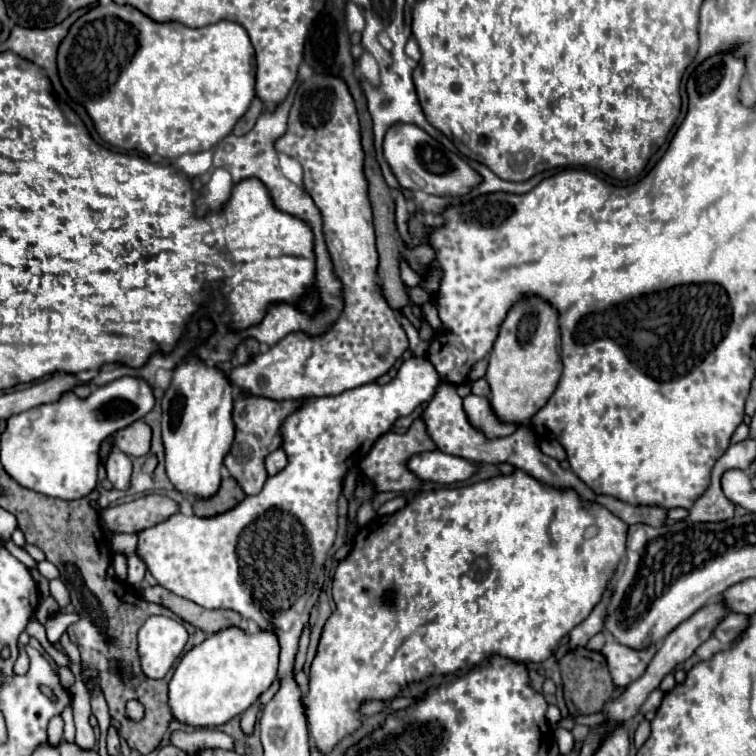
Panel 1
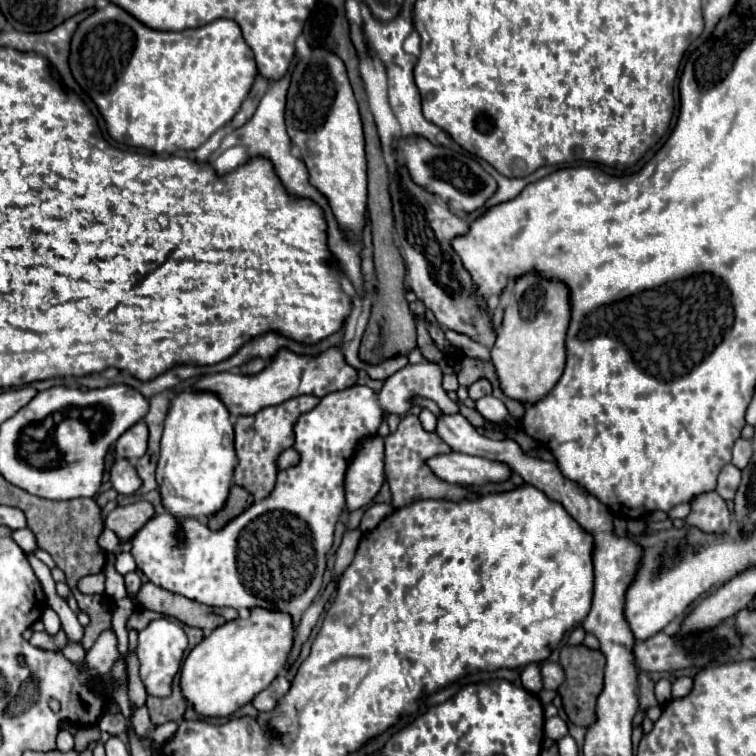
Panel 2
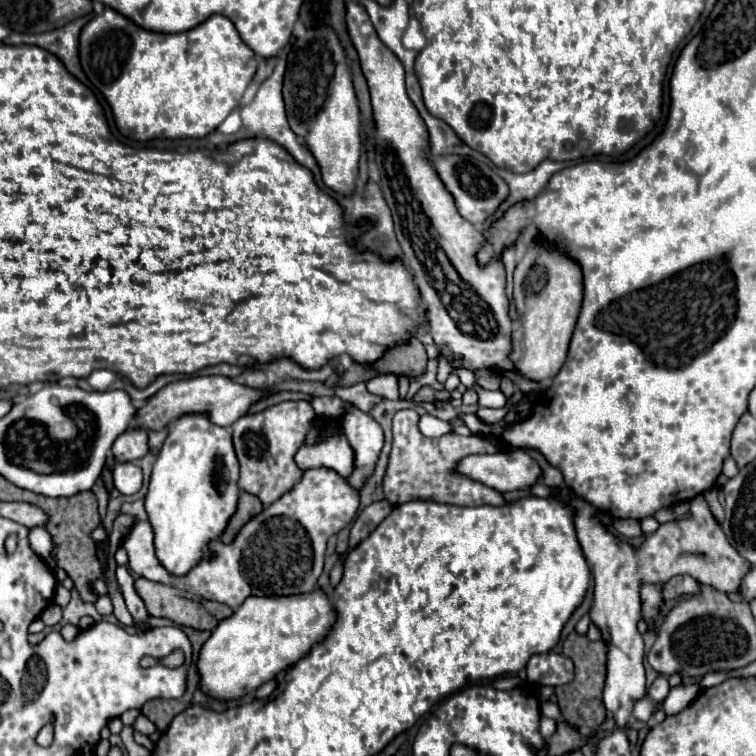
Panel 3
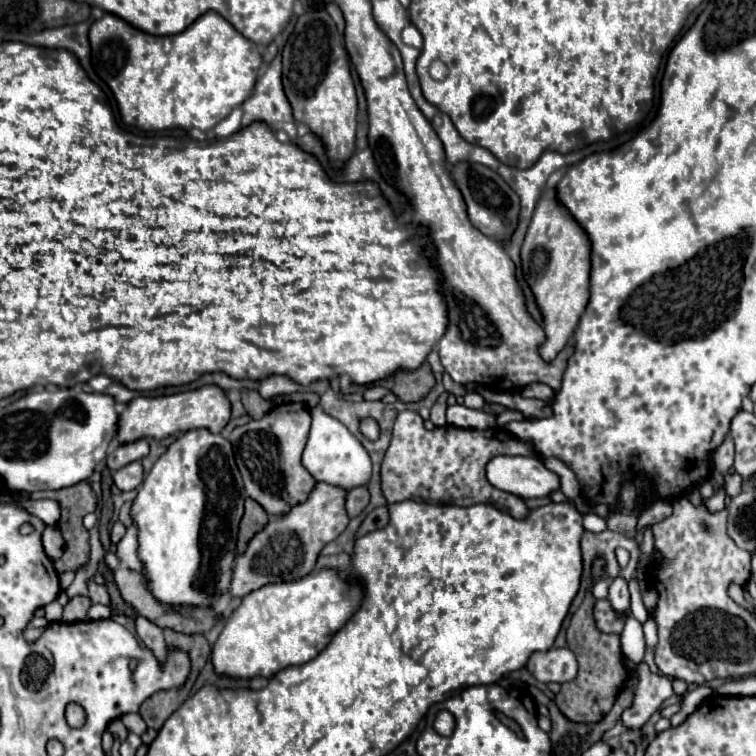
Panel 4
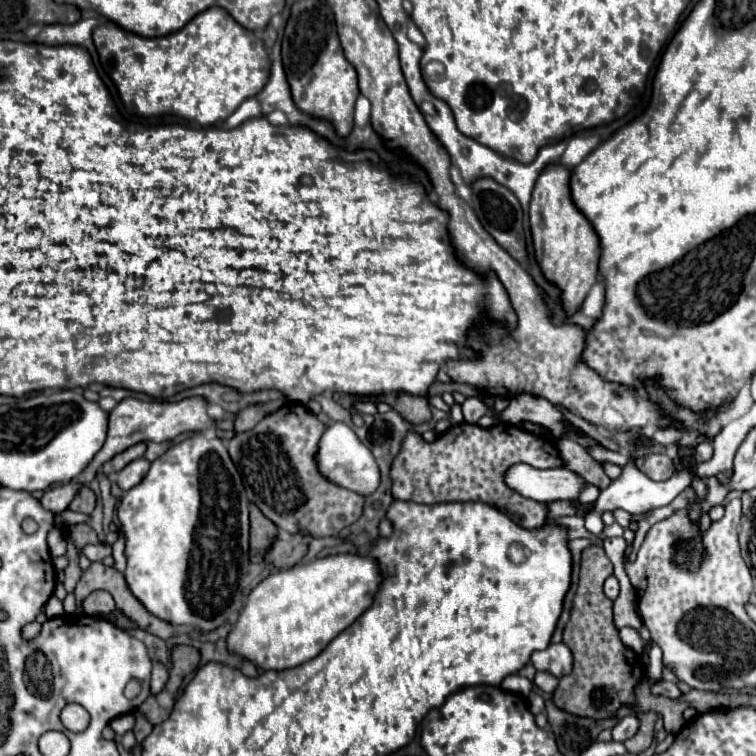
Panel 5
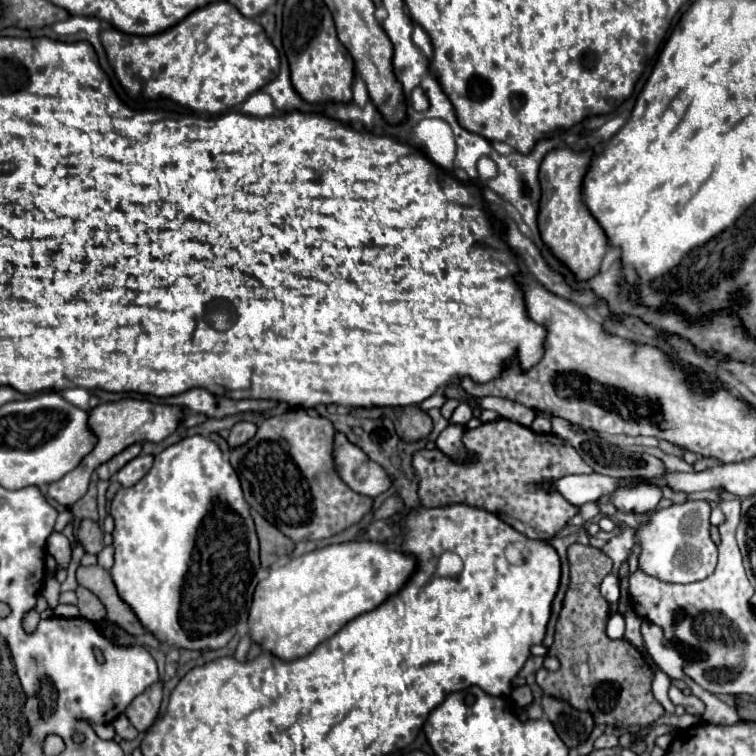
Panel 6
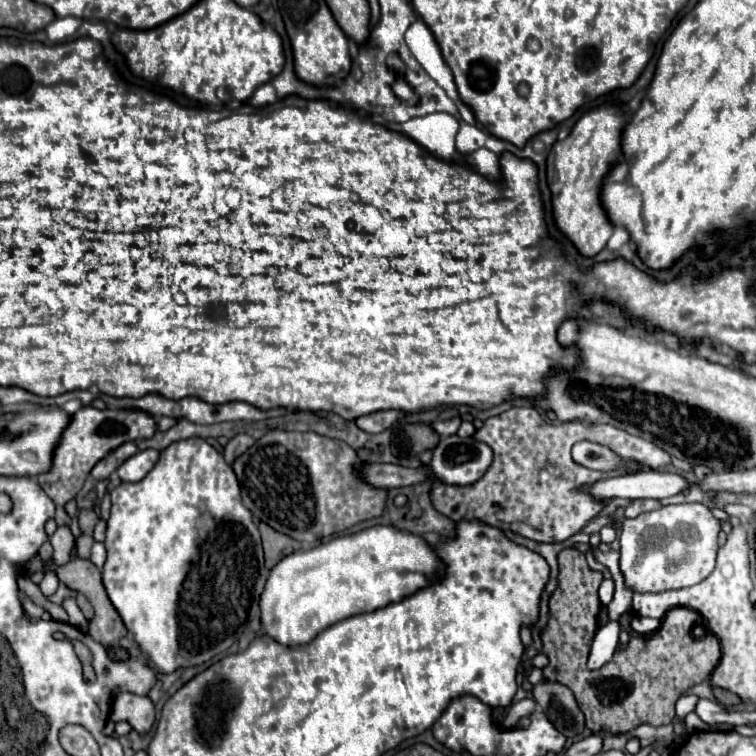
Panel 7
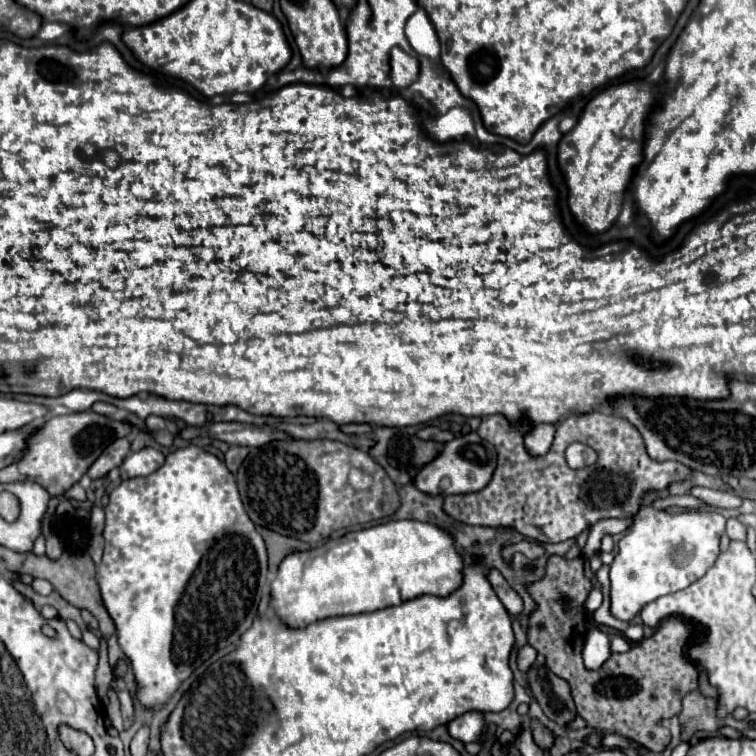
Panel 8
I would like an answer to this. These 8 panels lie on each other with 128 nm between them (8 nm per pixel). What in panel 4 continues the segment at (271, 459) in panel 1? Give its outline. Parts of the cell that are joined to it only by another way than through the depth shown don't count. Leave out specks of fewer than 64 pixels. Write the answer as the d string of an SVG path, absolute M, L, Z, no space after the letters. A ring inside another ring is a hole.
M320 406L312 408L310 412L312 412L312 430L302 454L302 466L320 482L328 482L348 490L364 486L370 480L372 472L370 456L364 450L364 446L358 442L354 434L350 434L350 430L340 420L328 416Z

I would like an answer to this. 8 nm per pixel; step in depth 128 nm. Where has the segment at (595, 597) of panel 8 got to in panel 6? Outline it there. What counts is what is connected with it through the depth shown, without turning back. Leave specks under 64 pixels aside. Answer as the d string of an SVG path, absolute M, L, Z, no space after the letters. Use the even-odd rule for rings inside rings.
M608 574L602 582L602 596L610 602L616 604L620 598L620 586L618 586L618 576L616 574Z

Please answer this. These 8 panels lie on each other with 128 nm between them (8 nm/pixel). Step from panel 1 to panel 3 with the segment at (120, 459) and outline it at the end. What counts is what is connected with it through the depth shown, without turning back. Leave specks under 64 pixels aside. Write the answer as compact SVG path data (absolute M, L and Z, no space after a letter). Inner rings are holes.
M134 462L116 464L112 474L114 474L114 488L122 494L136 494L142 488L142 470Z

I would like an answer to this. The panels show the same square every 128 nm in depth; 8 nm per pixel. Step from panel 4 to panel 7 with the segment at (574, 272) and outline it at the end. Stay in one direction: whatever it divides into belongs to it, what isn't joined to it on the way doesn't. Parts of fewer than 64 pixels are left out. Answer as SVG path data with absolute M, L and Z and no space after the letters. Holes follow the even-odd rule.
M594 108L576 122L566 140L558 140L552 146L552 152L546 160L546 180L552 192L554 224L586 258L594 258L598 252L602 252L614 230L600 204L600 184L612 164L620 158L620 134L620 108Z

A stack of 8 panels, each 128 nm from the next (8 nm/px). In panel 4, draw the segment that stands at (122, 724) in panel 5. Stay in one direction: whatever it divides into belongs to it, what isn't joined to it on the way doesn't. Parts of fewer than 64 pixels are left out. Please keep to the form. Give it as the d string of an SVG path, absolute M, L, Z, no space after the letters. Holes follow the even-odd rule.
M124 714L120 720L122 720L124 726L126 726L130 732L134 732L134 734L144 734L144 732L146 732L146 722L142 720L140 714Z

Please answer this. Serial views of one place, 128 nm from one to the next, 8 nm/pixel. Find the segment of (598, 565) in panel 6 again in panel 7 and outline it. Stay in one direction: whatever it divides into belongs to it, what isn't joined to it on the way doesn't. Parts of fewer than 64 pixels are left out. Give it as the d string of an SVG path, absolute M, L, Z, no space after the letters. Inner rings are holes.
M564 548L558 554L558 562L560 562L560 584L556 592L550 596L550 622L548 628L542 632L542 642L544 642L542 654L546 654L550 660L550 664L542 670L544 680L564 684L574 692L578 706L586 716L586 726L592 732L622 734L622 732L632 732L640 724L662 726L674 722L676 718L674 704L678 696L682 696L690 686L708 680L710 672L716 668L720 660L720 646L716 636L706 634L702 638L694 638L690 630L694 624L700 622L700 616L690 608L672 608L662 620L660 630L656 630L648 640L642 638L628 640L626 648L616 650L610 662L606 662L598 670L590 670L586 662L592 648L592 640L598 630L598 614L602 606L598 598L598 586L602 582L602 572L590 570L590 566L586 564L586 556L576 548Z

